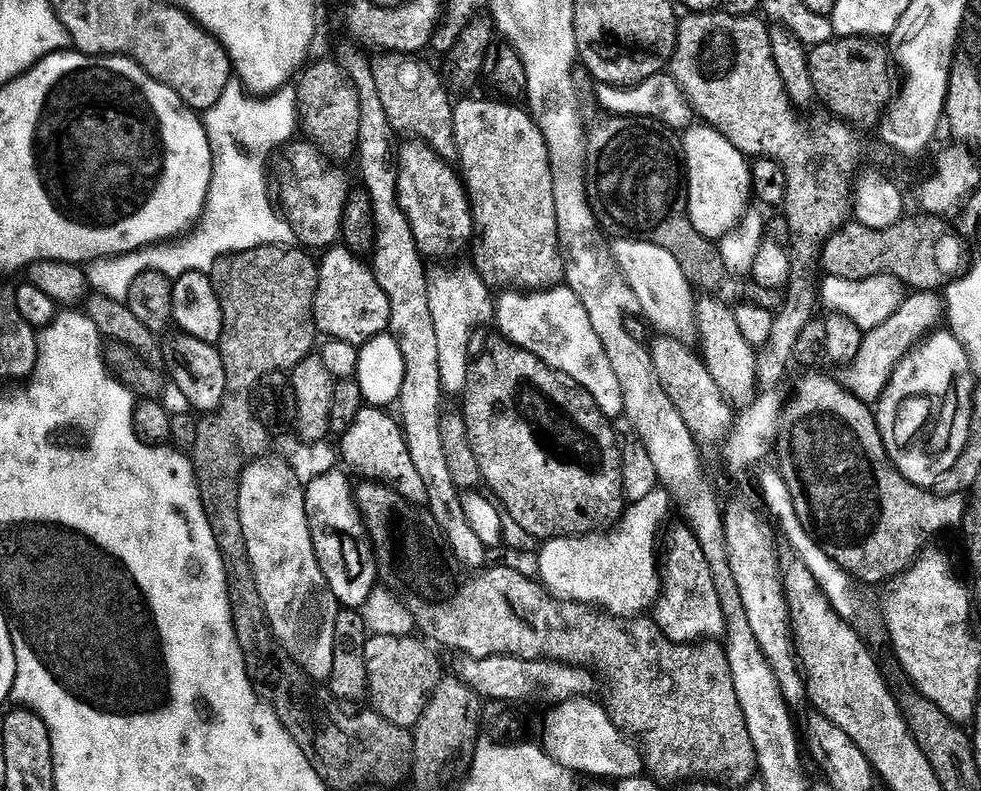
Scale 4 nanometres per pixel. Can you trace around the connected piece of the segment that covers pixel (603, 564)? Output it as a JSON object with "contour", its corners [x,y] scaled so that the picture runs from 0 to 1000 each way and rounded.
{"contour":[[[676,614],[666,617],[663,625],[654,631],[645,633],[633,652],[633,662],[626,680],[624,675],[606,675],[601,678],[571,679],[556,684],[551,689],[548,703],[548,733],[554,745],[568,760],[587,761],[597,766],[606,766],[621,780],[630,784],[643,784],[656,774],[666,772],[676,747],[676,722],[673,723],[671,710],[671,680],[675,662],[679,661],[685,645],[688,643],[688,633],[684,622]]]}

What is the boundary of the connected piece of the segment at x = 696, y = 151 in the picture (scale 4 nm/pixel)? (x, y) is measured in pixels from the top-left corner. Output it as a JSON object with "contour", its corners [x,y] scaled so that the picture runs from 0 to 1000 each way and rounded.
{"contour":[[[714,154],[710,155],[710,162],[705,162],[697,172],[697,187],[695,182],[695,207],[699,214],[699,247],[701,250],[701,277],[705,279],[707,291],[712,291],[712,296],[723,301],[735,301],[741,297],[749,286],[751,286],[752,279],[755,273],[759,269],[760,264],[765,258],[765,234],[767,231],[767,219],[765,216],[764,204],[753,192],[738,171],[732,164],[722,161],[721,157]]]}

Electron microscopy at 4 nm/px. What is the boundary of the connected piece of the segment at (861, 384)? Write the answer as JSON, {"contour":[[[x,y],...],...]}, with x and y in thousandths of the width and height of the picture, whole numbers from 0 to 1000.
{"contour":[[[942,367],[925,373],[907,403],[893,416],[886,418],[881,426],[876,450],[871,459],[871,468],[875,483],[870,487],[870,496],[880,511],[886,513],[896,512],[900,504],[901,493],[905,488],[906,478],[917,459],[919,451],[937,434],[938,426],[946,418],[953,416],[960,396],[960,384],[957,375],[950,373],[949,368]]]}

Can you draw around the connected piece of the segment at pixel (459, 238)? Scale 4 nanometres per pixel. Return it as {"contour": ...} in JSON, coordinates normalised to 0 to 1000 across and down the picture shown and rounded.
{"contour":[[[413,182],[416,183],[406,192],[406,250],[420,283],[428,322],[437,330],[461,324],[476,311],[481,288],[483,293],[483,264],[475,234],[466,214],[435,183]]]}

